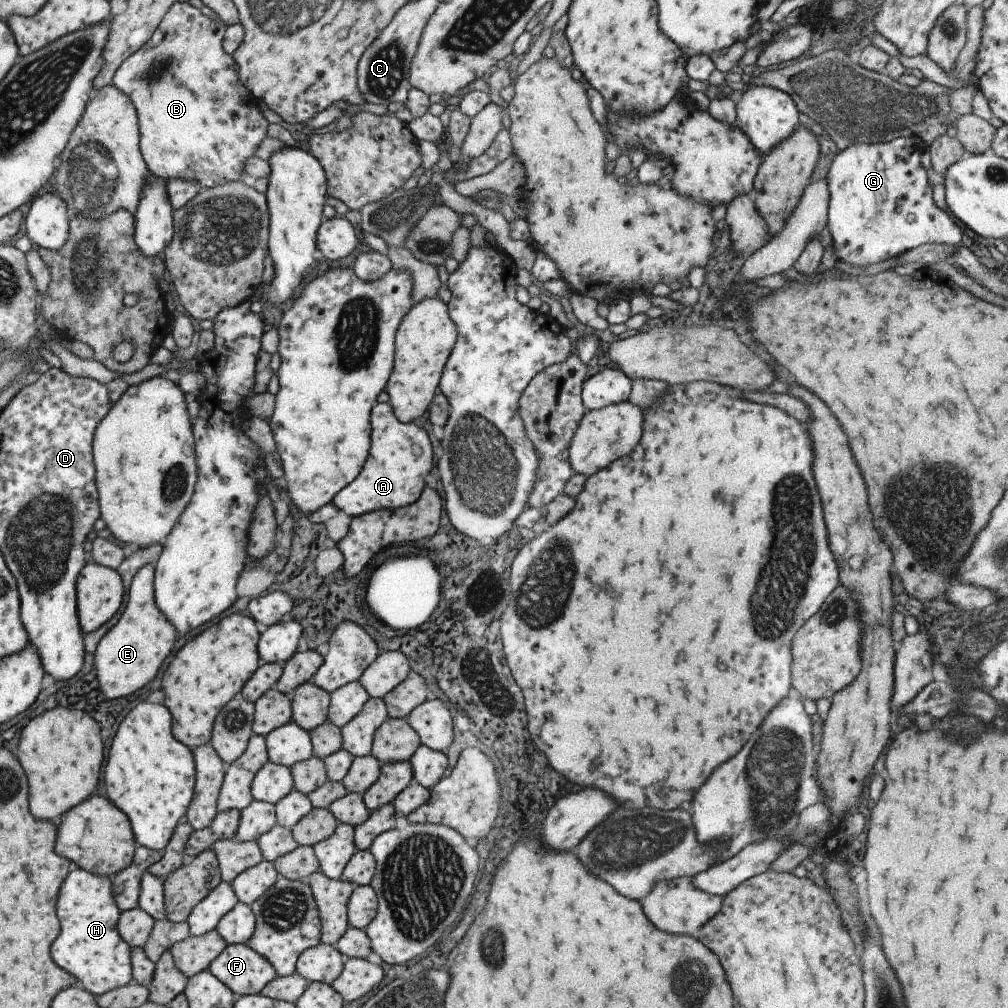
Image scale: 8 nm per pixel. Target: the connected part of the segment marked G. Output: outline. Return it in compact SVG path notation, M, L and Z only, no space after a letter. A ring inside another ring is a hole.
M896 137L886 143L853 143L836 153L827 173L826 224L831 235L831 246L835 249L839 260L865 266L892 258L919 245L953 245L960 242L959 228L931 199L931 187L925 175L926 169L919 159L926 148L920 138Z

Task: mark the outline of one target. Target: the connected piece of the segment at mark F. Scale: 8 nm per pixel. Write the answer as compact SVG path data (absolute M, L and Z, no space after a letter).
M228 944L206 968L238 995L259 994L277 976L274 968L246 944Z

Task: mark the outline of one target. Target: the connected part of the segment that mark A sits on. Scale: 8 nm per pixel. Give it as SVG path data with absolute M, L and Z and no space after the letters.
M376 403L374 407L371 408L370 414L371 414L371 436L370 436L371 442L366 462L363 464L361 472L357 474L357 477L354 480L351 480L351 482L349 482L349 484L347 484L347 486L345 486L336 496L333 496L333 500L331 500L332 505L335 506L337 510L339 510L340 512L345 512L347 516L351 516L352 518L362 516L367 512L372 512L375 510L405 508L409 506L409 504L415 503L415 500L417 500L417 498L419 498L419 496L422 494L422 490L425 486L423 478L425 475L429 473L433 464L432 448L429 442L429 438L427 436L427 432L425 432L425 430L422 430L421 428L419 428L419 426L416 426L415 424L412 423L399 422L399 420L395 418L395 414L393 414L393 408L391 408L391 406L388 403Z

